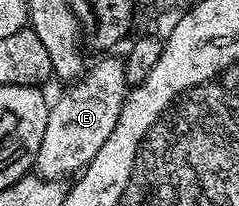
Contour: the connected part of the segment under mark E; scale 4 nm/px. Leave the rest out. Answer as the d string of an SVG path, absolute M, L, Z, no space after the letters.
M108 55L108 57L100 62L98 62L93 68L89 68L89 71L78 81L75 82L71 87L73 87L68 93L64 94L56 103L53 102L50 105L50 111L48 115L48 124L44 129L44 139L40 143L40 151L37 152L35 157L35 172L45 178L46 180L63 180L66 176L74 173L77 174L86 168L95 157L96 153L100 151L100 148L107 142L108 137L115 130L116 120L119 119L120 111L122 110L123 103L126 100L126 95L128 92L128 86L126 83L126 67L125 60L123 58L110 57L114 55Z

